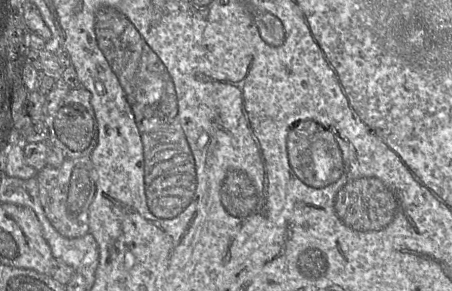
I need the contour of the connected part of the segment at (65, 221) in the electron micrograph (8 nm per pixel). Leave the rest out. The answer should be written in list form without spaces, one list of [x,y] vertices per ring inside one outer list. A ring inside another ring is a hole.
[[[90,157],[66,158],[60,167],[44,167],[37,173],[39,199],[52,226],[66,238],[89,232],[89,207],[96,193],[97,174]]]

